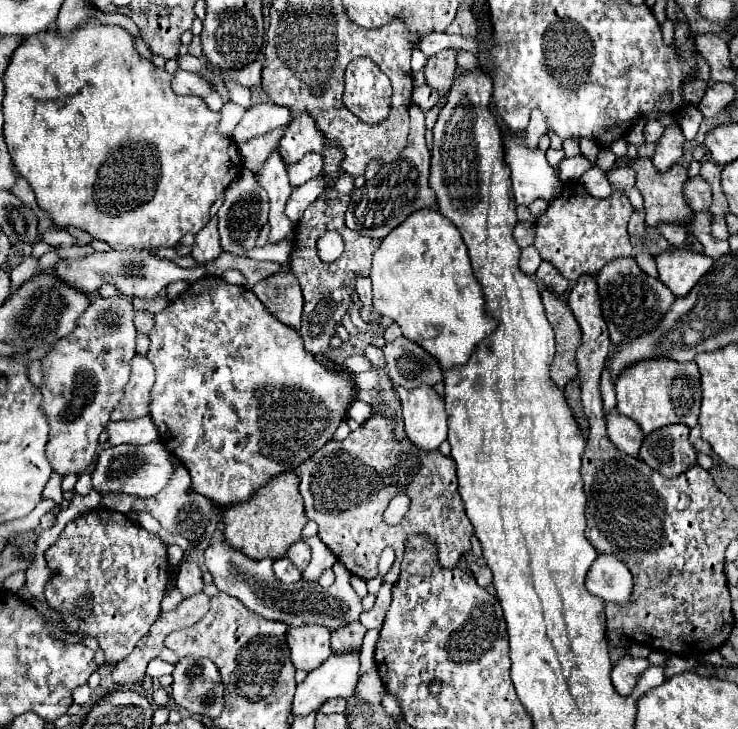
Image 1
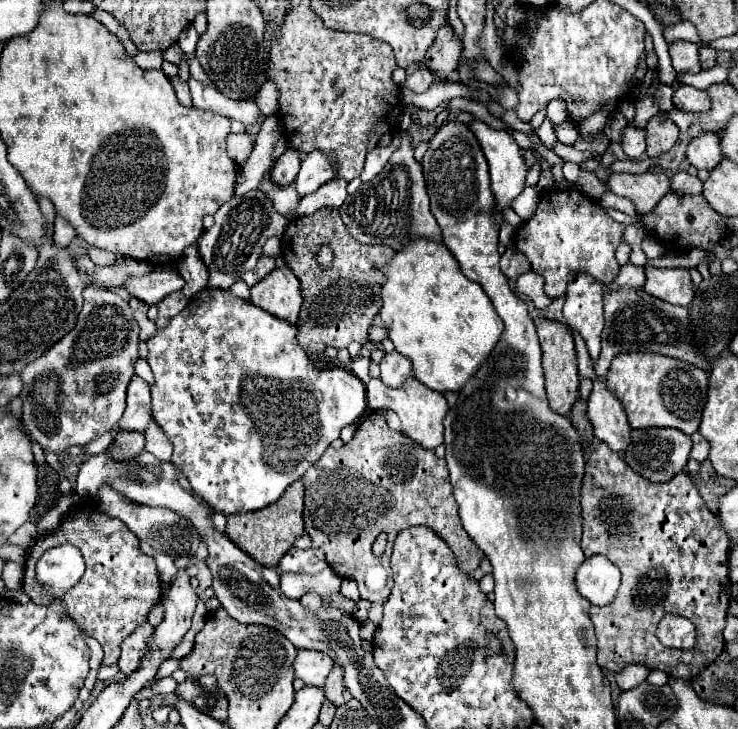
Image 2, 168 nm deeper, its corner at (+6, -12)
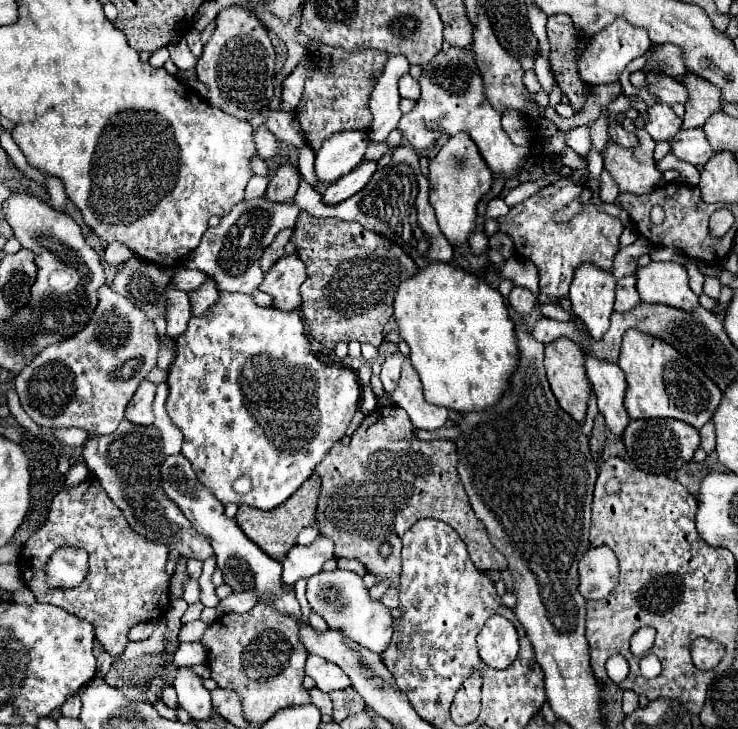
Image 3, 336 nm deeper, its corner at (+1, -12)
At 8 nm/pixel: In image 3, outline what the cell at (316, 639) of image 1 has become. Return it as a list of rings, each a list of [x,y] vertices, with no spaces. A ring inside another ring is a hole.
[[[310,654],[306,660],[306,674],[310,678],[314,678],[316,686],[322,692],[332,692],[338,688],[348,688],[350,680],[348,676],[342,672],[342,668],[338,668],[336,664],[330,664],[328,660]]]

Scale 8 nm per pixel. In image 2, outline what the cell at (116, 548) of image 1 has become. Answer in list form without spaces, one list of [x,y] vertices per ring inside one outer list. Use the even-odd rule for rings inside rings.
[[[87,504],[83,508],[77,506],[77,510],[71,510],[67,516],[63,516],[59,528],[51,530],[45,536],[39,536],[29,548],[25,560],[23,590],[35,604],[47,606],[53,602],[51,594],[35,580],[35,564],[47,548],[59,546],[63,542],[77,546],[83,552],[87,564],[83,580],[79,580],[79,584],[63,596],[67,612],[87,632],[87,636],[93,636],[103,646],[103,664],[115,664],[121,654],[119,646],[123,638],[129,636],[133,628],[143,624],[151,608],[161,600],[161,580],[155,560],[141,552],[139,538],[129,532],[129,528],[121,524],[121,520],[105,516],[97,510],[95,504]]]

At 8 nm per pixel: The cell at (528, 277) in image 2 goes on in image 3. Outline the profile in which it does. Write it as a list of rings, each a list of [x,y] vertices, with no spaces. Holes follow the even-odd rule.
[[[514,286],[508,300],[510,300],[510,306],[520,314],[528,314],[538,304],[538,296],[522,286]]]

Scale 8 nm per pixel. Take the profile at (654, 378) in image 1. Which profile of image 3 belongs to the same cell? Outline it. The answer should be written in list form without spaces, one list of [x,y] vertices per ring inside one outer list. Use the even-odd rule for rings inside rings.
[[[630,330],[624,334],[618,366],[626,374],[626,382],[628,382],[624,406],[628,416],[634,420],[674,418],[700,430],[712,418],[714,410],[720,404],[722,398],[720,388],[694,362],[690,362],[680,352],[676,352],[670,344],[654,336],[646,336],[638,330]]]

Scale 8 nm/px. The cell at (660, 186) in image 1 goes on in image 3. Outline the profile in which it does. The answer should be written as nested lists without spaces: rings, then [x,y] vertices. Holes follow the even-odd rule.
[[[638,130],[638,138],[640,146],[634,150],[610,144],[604,154],[604,168],[612,174],[620,192],[626,194],[648,194],[664,184],[664,176],[652,158],[654,140],[646,130]]]

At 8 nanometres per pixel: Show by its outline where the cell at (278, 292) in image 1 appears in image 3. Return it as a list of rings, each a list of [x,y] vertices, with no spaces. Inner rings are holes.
[[[296,254],[282,256],[270,272],[264,276],[260,290],[274,298],[274,308],[278,310],[298,310],[302,304],[300,286],[306,280],[306,268]]]

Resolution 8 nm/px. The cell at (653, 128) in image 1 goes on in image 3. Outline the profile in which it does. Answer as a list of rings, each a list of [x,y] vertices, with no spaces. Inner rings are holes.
[[[616,120],[616,122],[610,122],[608,134],[612,136],[612,140],[614,140],[616,144],[620,144],[620,146],[624,146],[624,148],[636,148],[636,146],[640,146],[640,140],[638,140],[636,132],[634,132],[634,130],[632,130],[632,132],[624,130],[618,120]]]

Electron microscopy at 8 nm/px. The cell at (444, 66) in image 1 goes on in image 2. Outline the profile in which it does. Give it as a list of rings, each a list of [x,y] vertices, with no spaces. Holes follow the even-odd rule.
[[[447,22],[447,24],[441,26],[441,32],[437,32],[437,40],[429,46],[425,64],[429,68],[433,68],[433,72],[441,80],[445,80],[457,70],[459,58],[461,58],[461,50],[463,50],[461,38],[453,32],[451,24]]]

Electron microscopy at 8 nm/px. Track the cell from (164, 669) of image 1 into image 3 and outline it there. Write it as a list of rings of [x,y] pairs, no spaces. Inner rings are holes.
[[[182,642],[174,654],[174,666],[194,666],[206,662],[206,650],[200,642]]]

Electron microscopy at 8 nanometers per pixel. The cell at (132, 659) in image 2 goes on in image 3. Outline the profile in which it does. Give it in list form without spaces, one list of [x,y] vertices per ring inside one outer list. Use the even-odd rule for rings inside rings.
[[[142,622],[142,624],[138,624],[138,626],[134,626],[130,630],[128,639],[132,642],[147,640],[150,638],[150,634],[152,634],[152,628],[154,628],[152,622]]]

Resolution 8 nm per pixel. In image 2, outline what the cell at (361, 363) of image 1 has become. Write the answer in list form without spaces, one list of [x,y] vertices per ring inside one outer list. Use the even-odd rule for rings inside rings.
[[[353,358],[351,360],[351,372],[361,382],[367,382],[369,380],[369,358]]]

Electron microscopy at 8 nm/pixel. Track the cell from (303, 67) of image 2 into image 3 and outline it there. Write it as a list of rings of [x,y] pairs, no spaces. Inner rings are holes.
[[[310,38],[310,42],[304,46],[304,56],[300,60],[300,64],[308,70],[306,86],[302,92],[302,100],[294,110],[294,116],[300,122],[306,142],[312,150],[318,150],[330,134],[348,130],[370,130],[372,114],[368,102],[378,78],[384,72],[388,58],[390,54],[380,50],[344,50]]]

